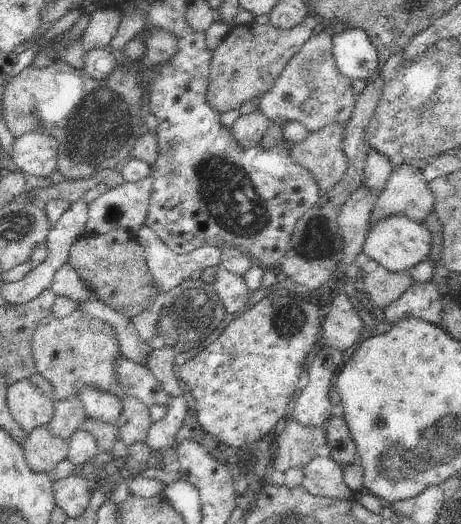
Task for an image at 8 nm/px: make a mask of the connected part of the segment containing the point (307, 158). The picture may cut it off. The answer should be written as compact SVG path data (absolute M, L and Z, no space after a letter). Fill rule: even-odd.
M330 121L322 128L309 131L309 136L299 143L288 142L289 153L295 163L307 168L318 181L320 192L328 192L340 182L347 169L348 157L343 146L343 138L347 125Z

